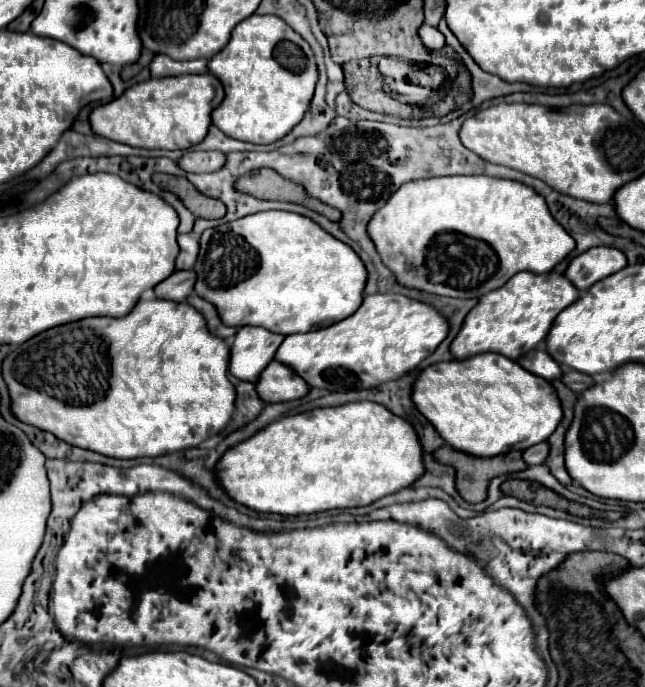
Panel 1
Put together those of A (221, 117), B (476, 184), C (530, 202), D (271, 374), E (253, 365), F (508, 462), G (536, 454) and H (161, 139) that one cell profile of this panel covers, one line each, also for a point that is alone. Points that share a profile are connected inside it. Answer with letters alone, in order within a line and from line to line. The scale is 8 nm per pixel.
A
B C
D
E
F
G
H

